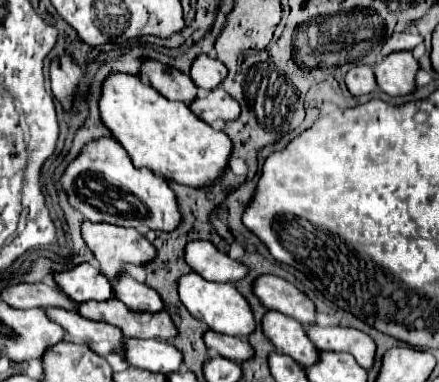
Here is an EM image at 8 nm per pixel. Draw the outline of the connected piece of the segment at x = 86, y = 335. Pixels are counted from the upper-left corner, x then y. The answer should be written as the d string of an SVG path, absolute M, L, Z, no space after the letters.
M50 309L46 313L50 315L50 319L54 319L58 325L66 329L70 341L78 345L86 345L102 357L118 355L120 359L124 359L126 337L118 327L102 323L102 321L90 321L78 313L62 311L62 309Z

